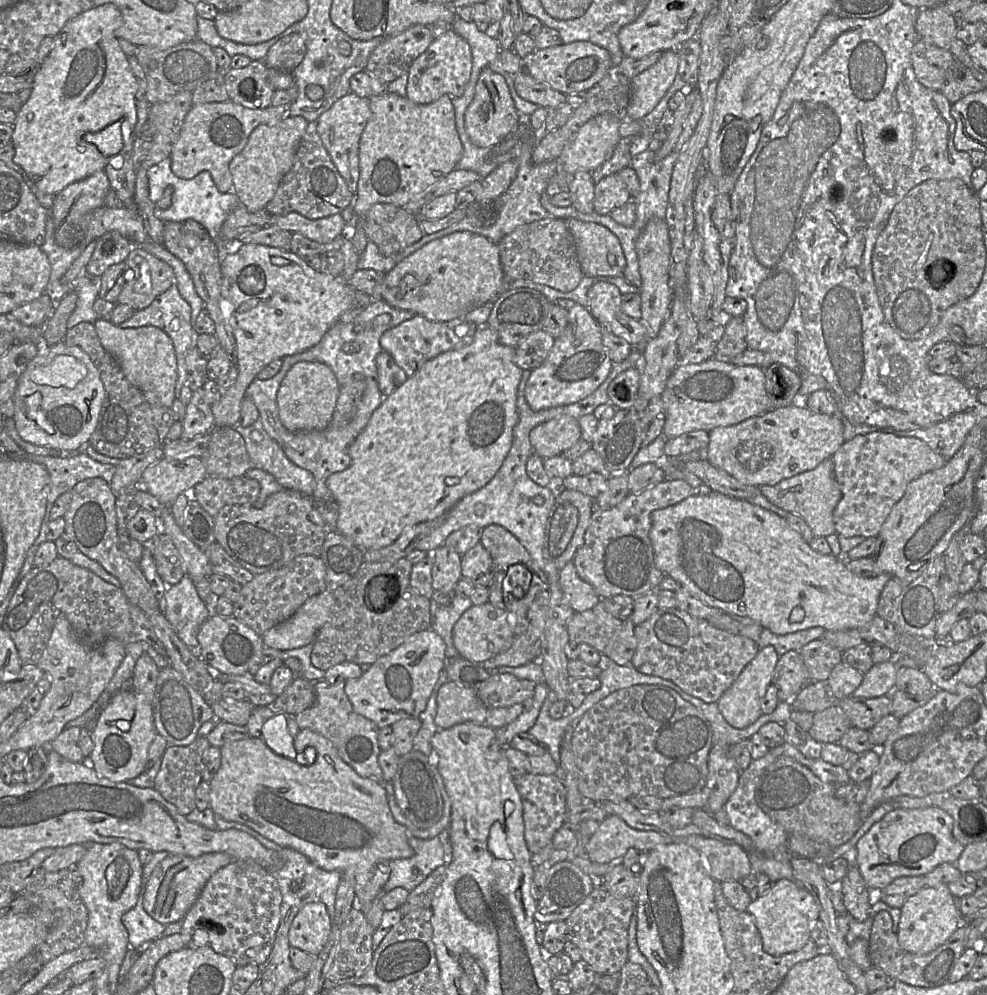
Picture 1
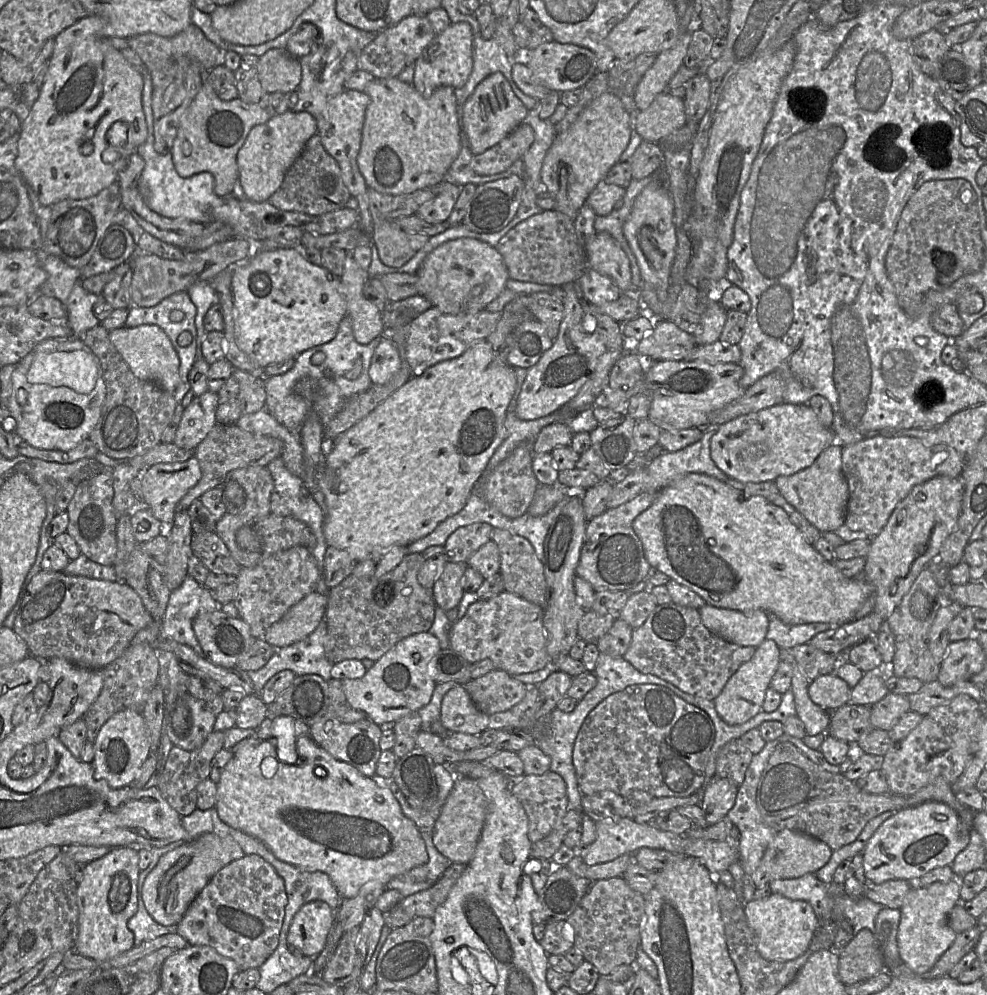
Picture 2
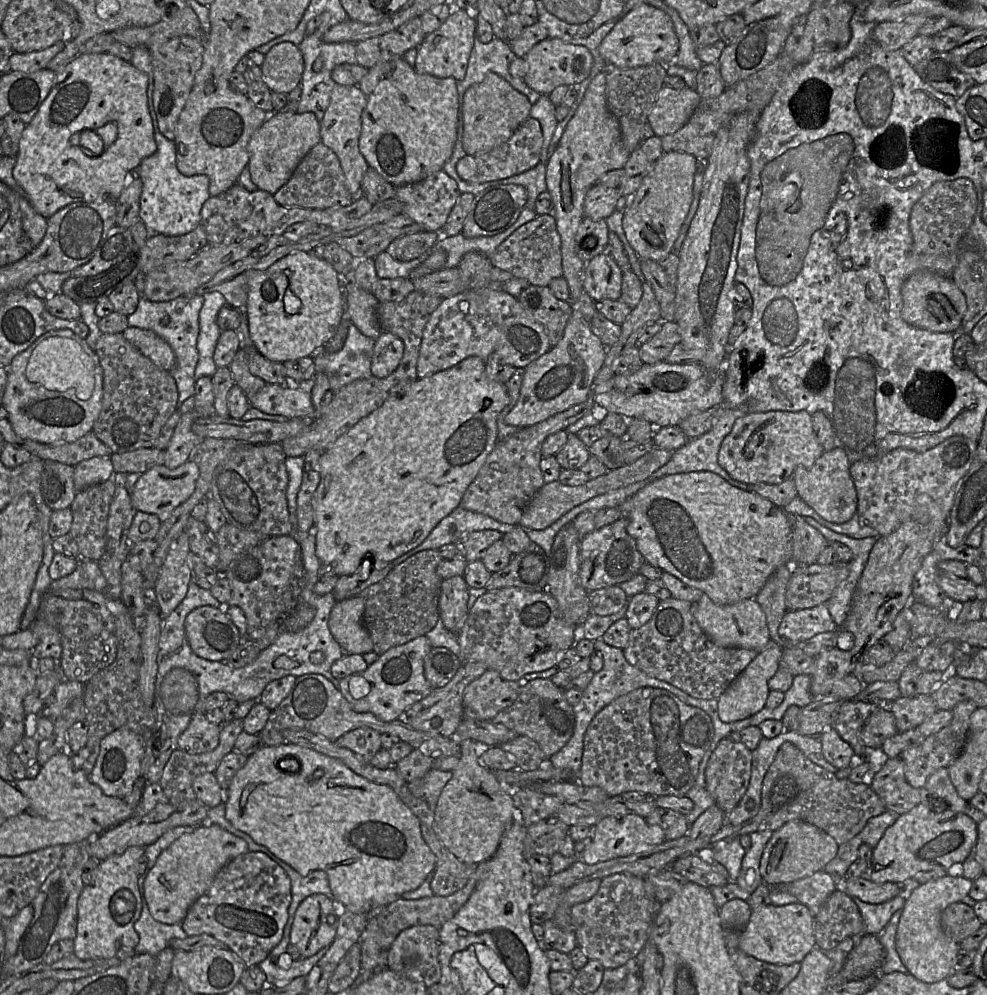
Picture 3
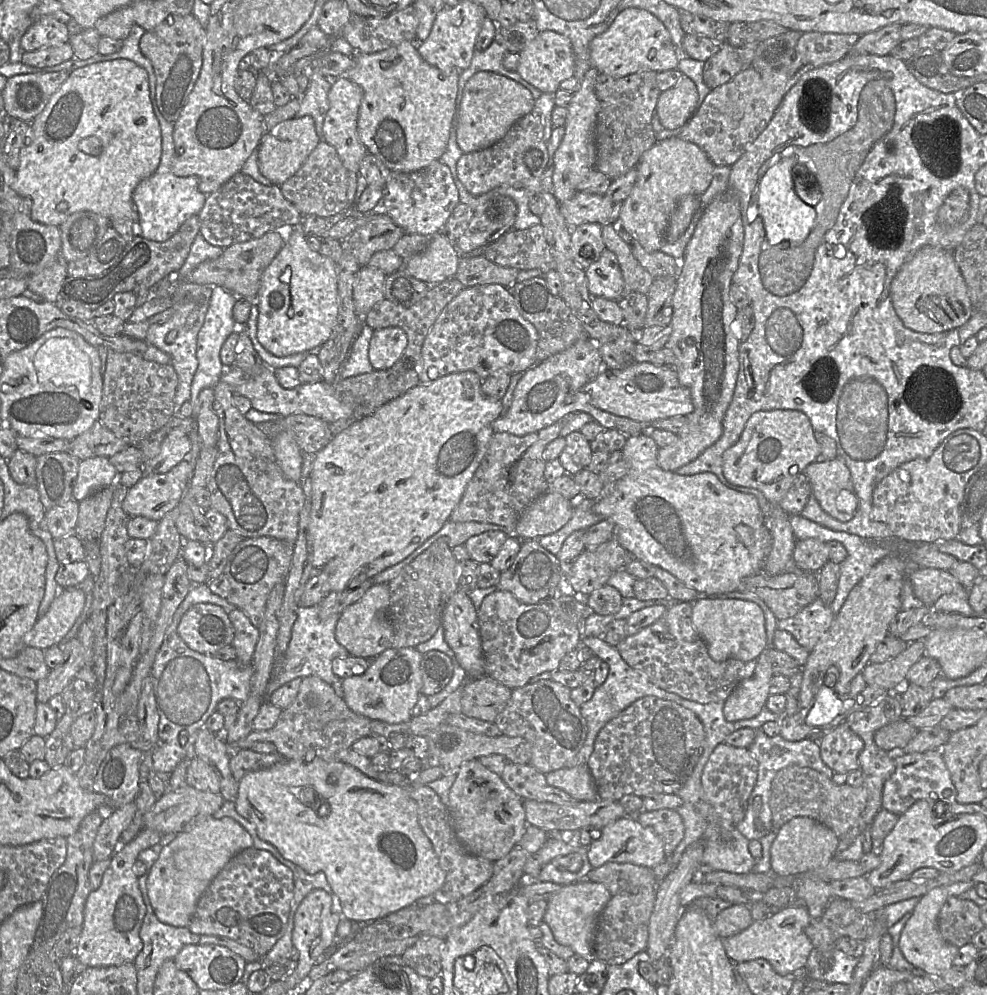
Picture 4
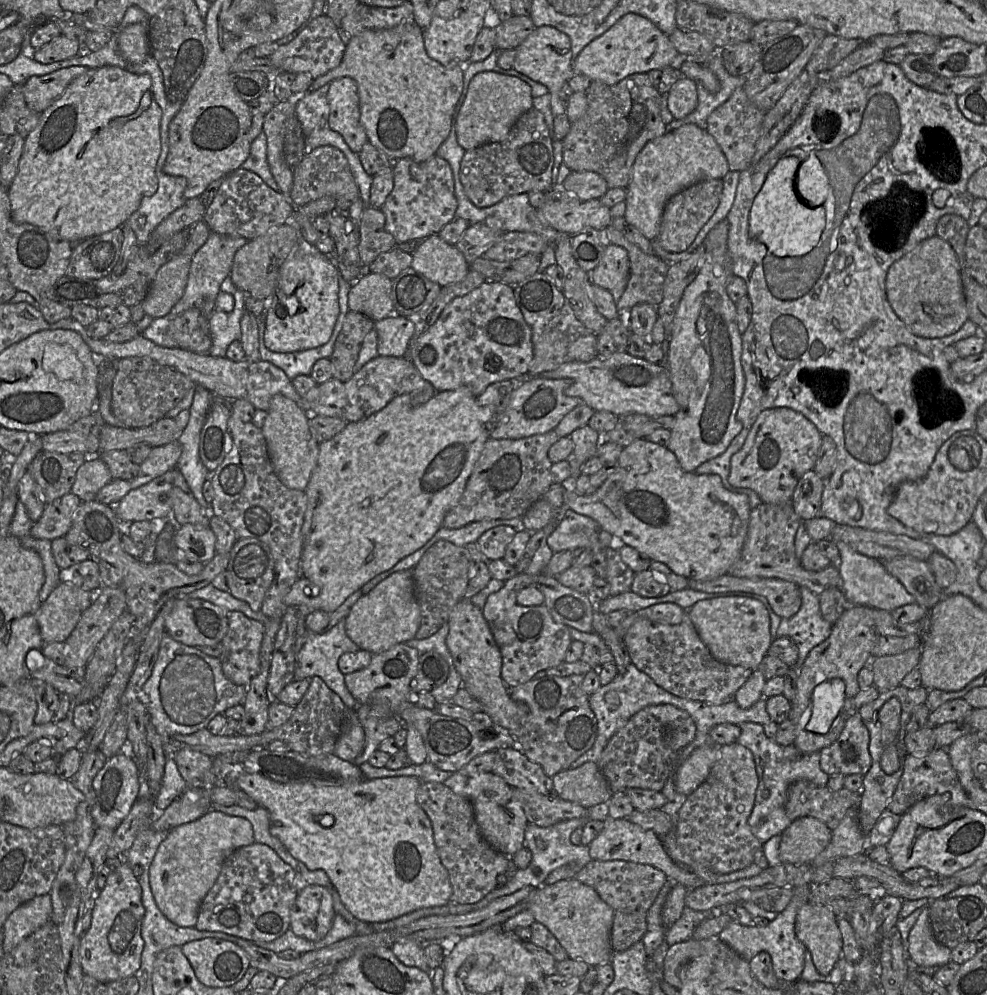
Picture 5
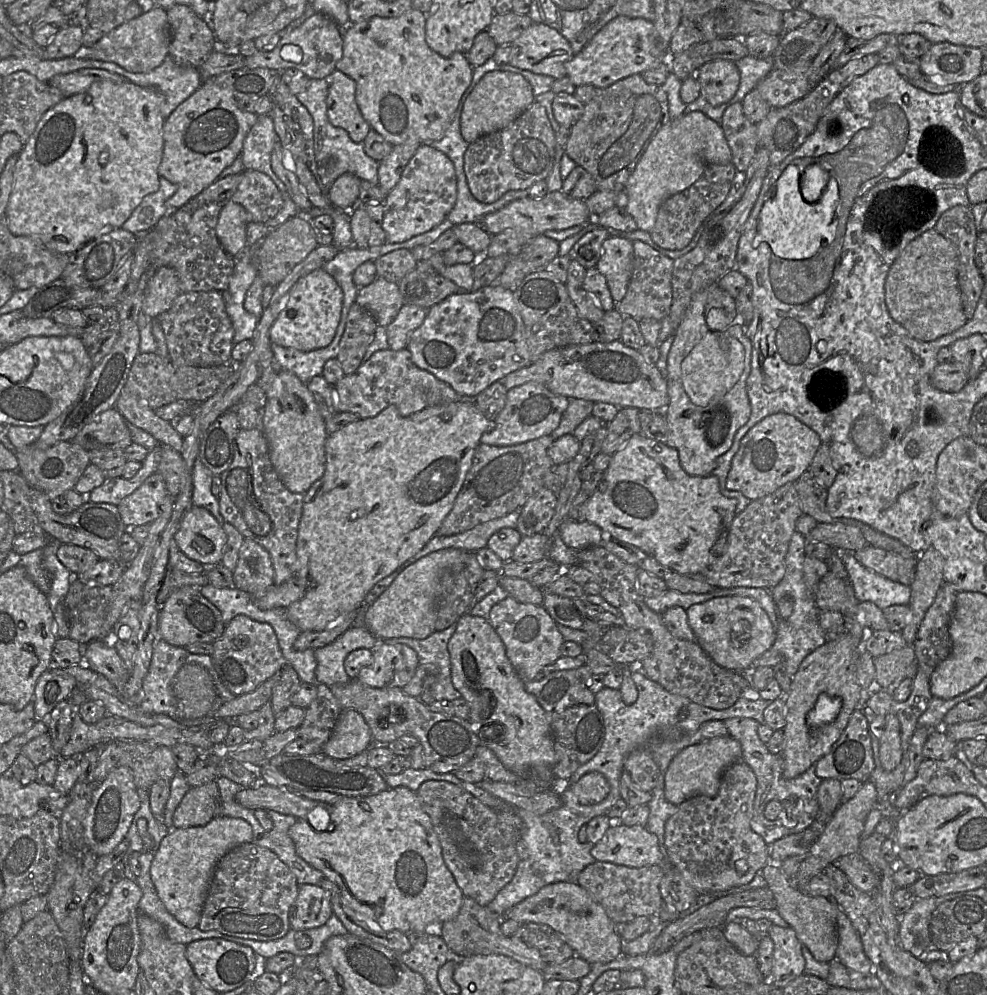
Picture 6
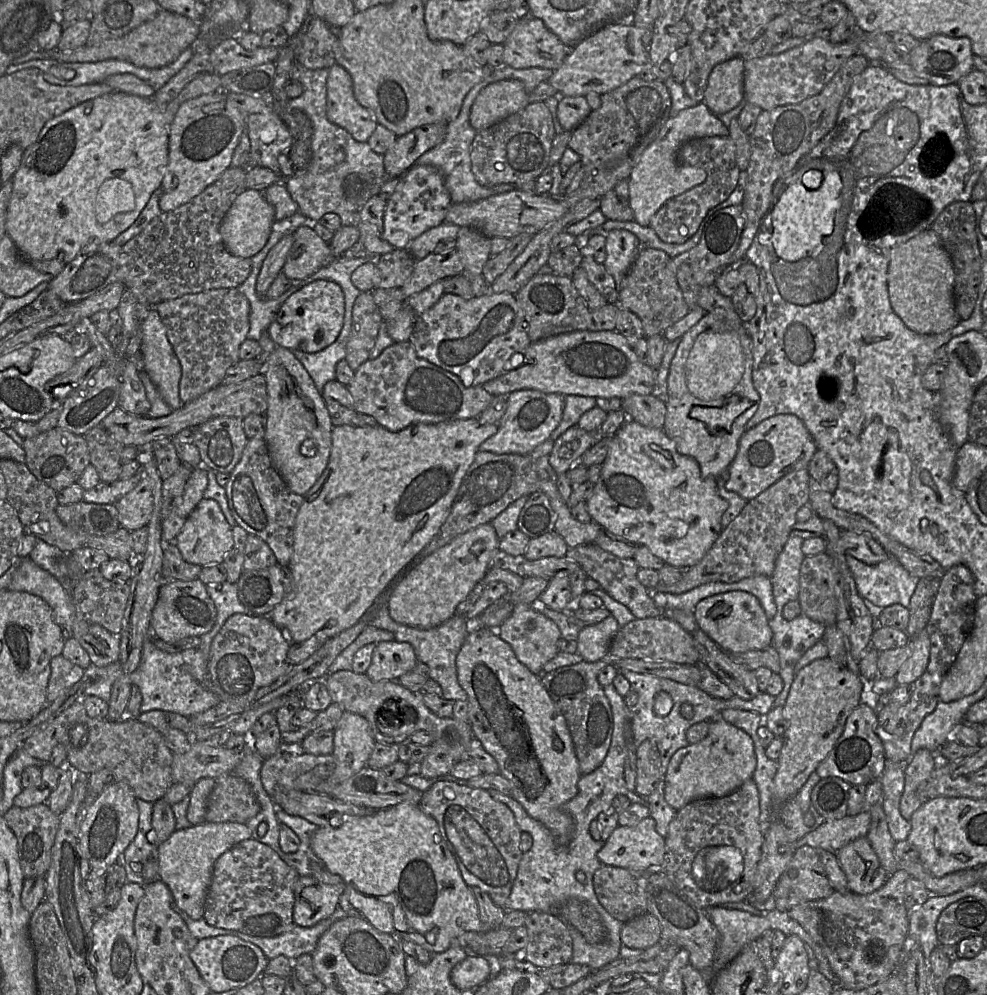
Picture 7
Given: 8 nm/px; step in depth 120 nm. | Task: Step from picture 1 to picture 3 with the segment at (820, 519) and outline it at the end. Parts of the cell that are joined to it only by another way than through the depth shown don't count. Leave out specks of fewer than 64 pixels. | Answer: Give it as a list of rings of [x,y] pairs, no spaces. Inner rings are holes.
[[[842,448],[825,451],[810,469],[798,467],[793,473],[797,496],[826,521],[836,524],[849,521],[857,510],[857,493],[850,475],[850,465]]]

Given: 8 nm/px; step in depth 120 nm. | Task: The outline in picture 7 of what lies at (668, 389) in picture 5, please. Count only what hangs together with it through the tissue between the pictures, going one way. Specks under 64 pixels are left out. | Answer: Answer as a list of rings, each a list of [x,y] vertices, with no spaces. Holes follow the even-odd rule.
[[[581,330],[531,343],[523,354],[527,364],[482,385],[493,396],[531,389],[561,396],[624,399],[630,395],[656,395],[654,369],[641,362],[626,338],[617,331]]]

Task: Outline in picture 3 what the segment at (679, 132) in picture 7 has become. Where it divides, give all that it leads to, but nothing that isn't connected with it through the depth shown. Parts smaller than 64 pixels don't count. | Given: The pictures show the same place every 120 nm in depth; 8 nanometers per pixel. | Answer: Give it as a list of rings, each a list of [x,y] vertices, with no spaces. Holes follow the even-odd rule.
[[[664,152],[652,170],[645,176],[639,189],[630,197],[624,210],[622,226],[629,244],[640,259],[663,260],[672,251],[681,227],[693,202],[694,177],[698,169],[698,159],[681,152]]]

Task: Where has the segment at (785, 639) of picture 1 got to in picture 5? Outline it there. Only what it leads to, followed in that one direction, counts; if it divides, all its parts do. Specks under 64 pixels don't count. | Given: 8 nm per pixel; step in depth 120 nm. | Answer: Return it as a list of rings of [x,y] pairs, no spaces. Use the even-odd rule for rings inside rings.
[[[800,587],[802,604],[798,612],[789,619],[782,618],[777,629],[777,637],[789,637],[798,647],[798,659],[794,667],[800,670],[809,652],[822,642],[824,642],[831,634],[832,625],[827,622],[821,614],[819,596],[813,593],[807,587]]]

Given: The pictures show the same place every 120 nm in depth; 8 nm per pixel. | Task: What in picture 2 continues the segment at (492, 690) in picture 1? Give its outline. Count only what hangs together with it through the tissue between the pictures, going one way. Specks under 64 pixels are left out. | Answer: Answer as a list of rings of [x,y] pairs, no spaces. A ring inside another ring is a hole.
[[[494,670],[464,685],[475,705],[492,715],[509,710],[526,696],[529,686],[503,670]]]

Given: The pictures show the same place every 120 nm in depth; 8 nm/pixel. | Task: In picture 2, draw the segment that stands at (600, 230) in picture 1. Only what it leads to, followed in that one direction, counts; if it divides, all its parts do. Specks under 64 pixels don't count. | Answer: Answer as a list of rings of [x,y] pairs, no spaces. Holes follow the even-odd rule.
[[[606,231],[598,232],[584,245],[587,268],[609,276],[622,293],[634,289],[631,281],[631,265],[619,243]]]

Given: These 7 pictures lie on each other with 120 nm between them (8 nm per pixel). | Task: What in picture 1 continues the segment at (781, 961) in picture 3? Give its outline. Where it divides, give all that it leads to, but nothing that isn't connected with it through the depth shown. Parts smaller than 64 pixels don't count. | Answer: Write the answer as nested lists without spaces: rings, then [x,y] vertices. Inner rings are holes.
[[[787,879],[773,883],[766,893],[750,902],[746,912],[754,917],[763,951],[774,957],[802,948],[819,919],[818,907],[813,896],[794,880]]]

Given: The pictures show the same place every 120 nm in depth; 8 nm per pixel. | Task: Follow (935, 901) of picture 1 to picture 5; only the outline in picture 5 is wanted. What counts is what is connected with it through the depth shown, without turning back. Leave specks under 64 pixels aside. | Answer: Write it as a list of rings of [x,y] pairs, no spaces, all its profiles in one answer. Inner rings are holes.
[[[929,904],[911,928],[908,943],[911,959],[918,966],[941,967],[951,960],[951,949],[938,943],[933,936]]]

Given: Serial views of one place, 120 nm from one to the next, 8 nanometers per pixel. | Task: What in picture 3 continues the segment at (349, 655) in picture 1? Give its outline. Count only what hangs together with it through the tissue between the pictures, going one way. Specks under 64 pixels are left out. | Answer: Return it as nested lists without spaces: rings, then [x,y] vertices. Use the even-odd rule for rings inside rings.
[[[436,549],[421,551],[358,595],[365,600],[363,624],[372,639],[374,653],[380,656],[392,647],[425,636],[436,626],[440,619],[438,603],[443,581],[437,574],[437,567],[442,560]]]

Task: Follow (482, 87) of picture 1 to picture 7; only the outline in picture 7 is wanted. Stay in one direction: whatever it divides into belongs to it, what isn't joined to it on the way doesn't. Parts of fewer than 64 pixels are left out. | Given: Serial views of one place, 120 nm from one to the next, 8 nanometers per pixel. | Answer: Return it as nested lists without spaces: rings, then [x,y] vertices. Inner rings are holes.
[[[500,80],[484,87],[470,112],[470,124],[477,131],[487,129],[530,104],[520,80]]]

